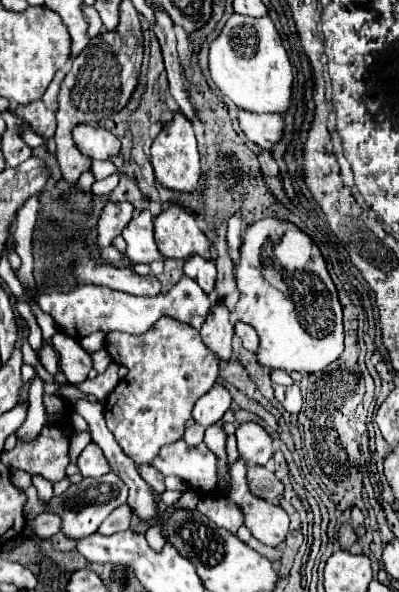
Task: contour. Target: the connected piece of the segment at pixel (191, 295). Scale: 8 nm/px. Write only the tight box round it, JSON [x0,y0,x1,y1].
[31,276,211,338]

